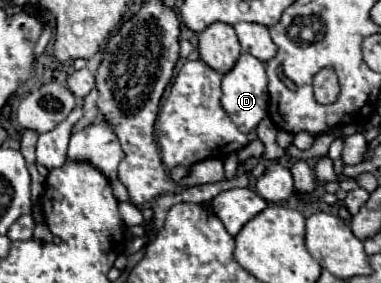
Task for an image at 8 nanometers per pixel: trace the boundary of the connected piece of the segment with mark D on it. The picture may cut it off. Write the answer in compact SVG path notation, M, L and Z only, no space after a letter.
M242 54L236 66L222 78L222 92L224 92L222 106L226 114L232 118L232 122L238 126L238 130L242 130L244 134L252 132L258 126L258 122L266 118L268 114L268 86L266 84L268 84L268 78L266 78L264 64L250 54Z

